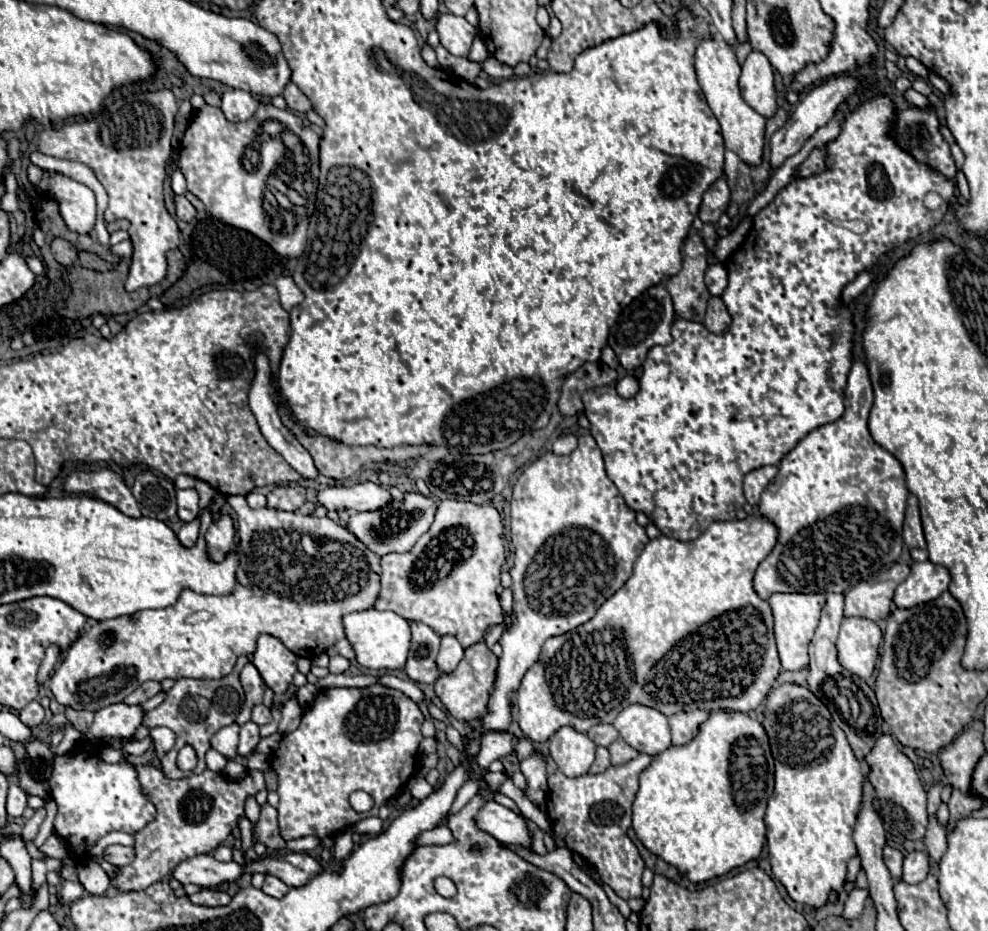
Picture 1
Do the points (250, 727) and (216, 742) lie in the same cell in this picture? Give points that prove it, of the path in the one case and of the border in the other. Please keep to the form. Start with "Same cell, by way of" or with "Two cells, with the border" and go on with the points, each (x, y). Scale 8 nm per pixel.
Two cells, with the border (239, 759), (238, 752), (236, 752), (236, 750), (238, 749), (239, 744), (240, 727)

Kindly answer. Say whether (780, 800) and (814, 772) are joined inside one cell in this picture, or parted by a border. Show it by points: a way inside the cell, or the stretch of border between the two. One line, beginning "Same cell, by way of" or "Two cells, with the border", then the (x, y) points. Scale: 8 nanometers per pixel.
Same cell, by way of (806, 786)

